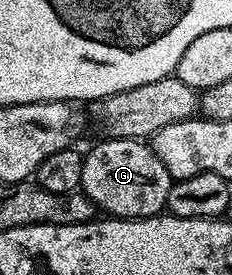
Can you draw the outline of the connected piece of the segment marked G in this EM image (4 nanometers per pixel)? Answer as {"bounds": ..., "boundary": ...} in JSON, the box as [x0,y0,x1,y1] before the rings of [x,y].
{"bounds":[81,138,172,218],"boundary":[[[111,138],[98,142],[82,159],[81,193],[87,194],[103,215],[116,218],[152,218],[166,210],[172,179],[156,152],[136,138]]]}

